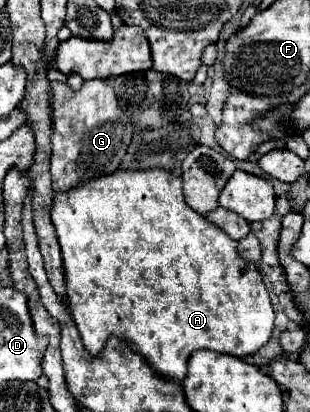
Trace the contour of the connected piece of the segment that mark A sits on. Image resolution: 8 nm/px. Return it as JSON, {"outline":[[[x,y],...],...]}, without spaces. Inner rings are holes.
{"outline":[[[119,169],[111,175],[97,177],[93,181],[81,183],[73,187],[71,191],[63,191],[55,195],[53,207],[51,207],[51,221],[57,229],[59,245],[61,245],[61,257],[63,257],[63,273],[65,273],[65,287],[67,287],[67,303],[73,313],[75,325],[83,337],[85,347],[89,353],[97,355],[105,341],[111,335],[117,335],[123,341],[135,343],[135,351],[147,359],[147,363],[163,377],[173,379],[173,381],[183,381],[187,373],[187,359],[195,349],[211,349],[217,353],[227,353],[235,357],[243,355],[253,355],[257,353],[271,337],[273,331],[273,307],[269,301],[269,293],[265,289],[265,283],[261,279],[259,269],[255,263],[249,263],[237,253],[237,241],[229,239],[217,225],[209,223],[203,215],[195,213],[183,199],[183,181],[175,177],[171,171],[165,169]]]}

